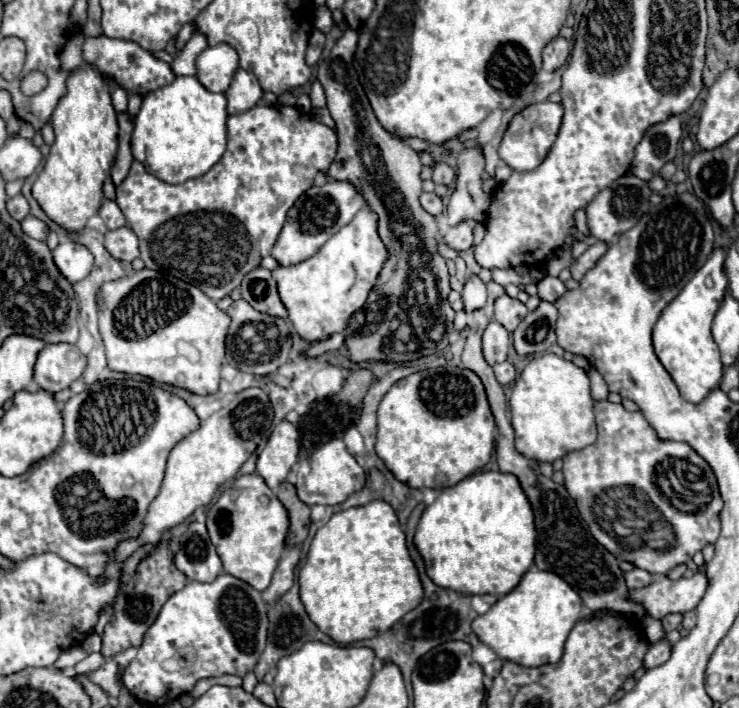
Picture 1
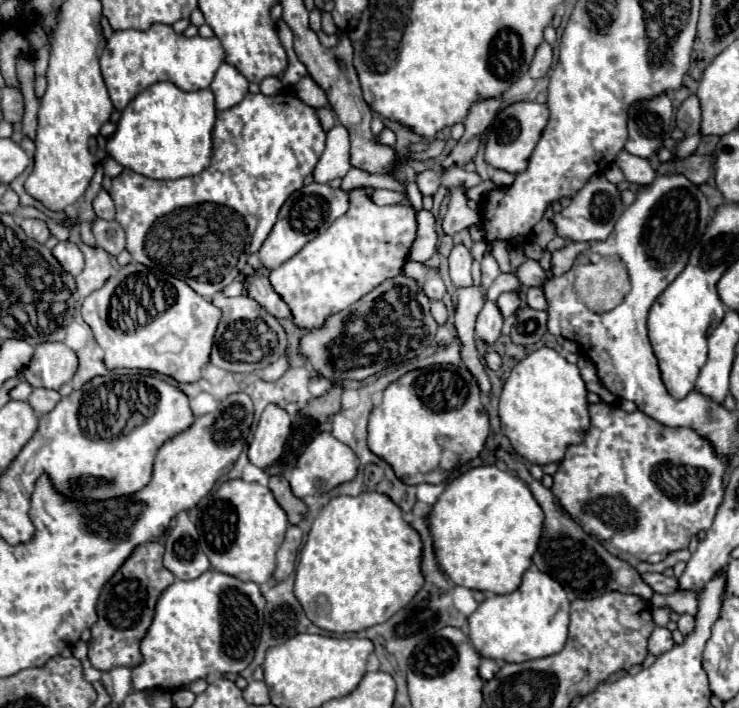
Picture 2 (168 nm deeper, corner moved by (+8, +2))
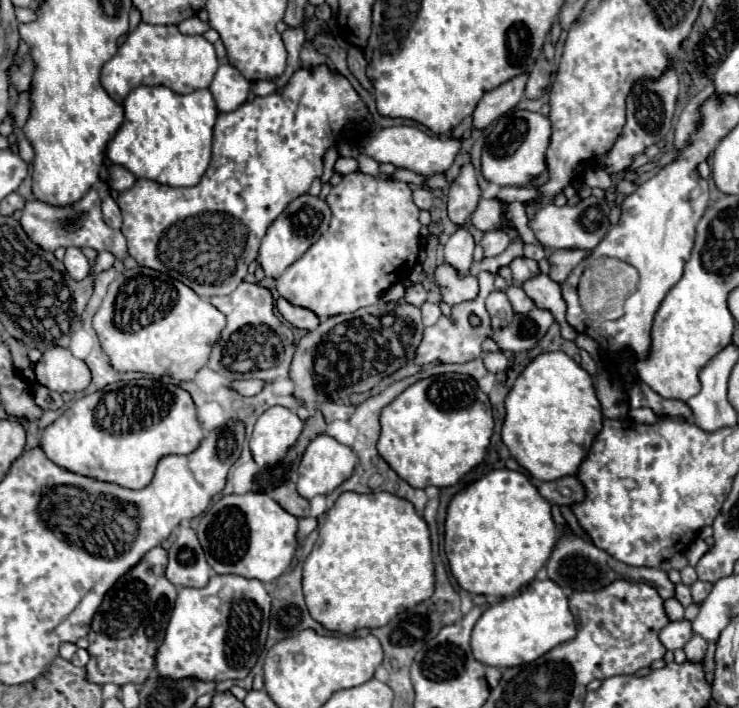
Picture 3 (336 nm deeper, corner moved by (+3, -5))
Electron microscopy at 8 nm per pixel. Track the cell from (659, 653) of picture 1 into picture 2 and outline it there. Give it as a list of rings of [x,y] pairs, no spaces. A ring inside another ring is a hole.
[[[656,626],[654,632],[650,634],[648,638],[648,650],[650,654],[654,656],[660,656],[662,652],[670,650],[674,646],[674,640],[672,640],[672,632],[668,628],[662,628],[662,626]]]

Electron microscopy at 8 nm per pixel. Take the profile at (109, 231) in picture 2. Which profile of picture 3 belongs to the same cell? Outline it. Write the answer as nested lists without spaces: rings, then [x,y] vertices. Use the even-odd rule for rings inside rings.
[[[91,189],[81,201],[67,207],[53,207],[43,201],[29,201],[23,209],[21,227],[29,235],[29,239],[45,251],[55,251],[57,247],[91,247],[95,251],[109,251],[117,259],[125,259],[127,241],[119,229],[111,229],[101,217],[101,199],[95,189]]]

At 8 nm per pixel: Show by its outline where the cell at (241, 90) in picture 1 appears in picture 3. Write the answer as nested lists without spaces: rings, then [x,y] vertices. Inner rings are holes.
[[[223,61],[209,91],[217,101],[217,109],[223,113],[231,113],[245,103],[251,91],[251,83],[237,69],[233,69],[233,65]]]

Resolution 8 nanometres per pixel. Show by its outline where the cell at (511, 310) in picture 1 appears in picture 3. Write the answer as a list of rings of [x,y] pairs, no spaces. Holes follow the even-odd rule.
[[[511,285],[511,287],[507,289],[507,297],[509,297],[511,307],[513,307],[515,313],[529,313],[529,311],[535,307],[533,301],[525,295],[525,291],[523,291],[519,285]]]

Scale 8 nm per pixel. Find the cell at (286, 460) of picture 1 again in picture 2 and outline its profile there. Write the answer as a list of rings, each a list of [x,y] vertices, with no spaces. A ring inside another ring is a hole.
[[[268,404],[260,416],[254,440],[248,448],[250,462],[258,468],[268,468],[274,460],[278,460],[290,434],[290,424],[292,418],[284,408]]]

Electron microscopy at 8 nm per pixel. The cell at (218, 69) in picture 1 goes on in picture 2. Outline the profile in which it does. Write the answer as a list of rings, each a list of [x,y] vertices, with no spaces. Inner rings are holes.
[[[156,24],[148,30],[116,30],[100,58],[102,78],[116,110],[126,108],[136,94],[162,80],[172,82],[186,92],[208,88],[222,62],[224,48],[216,36],[186,38],[184,34],[176,34],[168,24]]]

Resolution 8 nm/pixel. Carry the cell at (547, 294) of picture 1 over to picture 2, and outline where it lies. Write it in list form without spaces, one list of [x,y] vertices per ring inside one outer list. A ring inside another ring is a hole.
[[[536,260],[522,262],[518,266],[518,270],[516,270],[516,276],[526,288],[530,288],[530,286],[544,286],[544,282],[546,282],[546,274],[544,274],[542,266]]]

